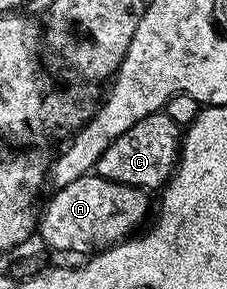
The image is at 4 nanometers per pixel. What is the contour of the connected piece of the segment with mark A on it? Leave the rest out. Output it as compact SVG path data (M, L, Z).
M96 173L79 177L79 181L56 188L52 194L45 212L39 215L39 236L53 250L74 251L80 257L130 238L151 215L148 190L116 183Z

